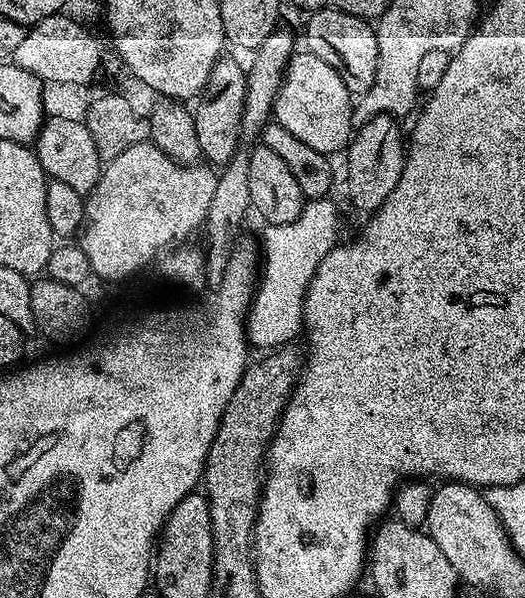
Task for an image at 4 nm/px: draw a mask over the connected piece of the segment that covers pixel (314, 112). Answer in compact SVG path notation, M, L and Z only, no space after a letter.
M296 52L292 54L291 62L283 73L283 83L275 97L273 118L281 124L281 128L293 132L297 140L309 144L309 148L317 148L317 152L335 156L338 150L339 153L346 151L353 137L353 95L345 88L341 76L337 76L337 72L325 64L325 60L310 52Z

